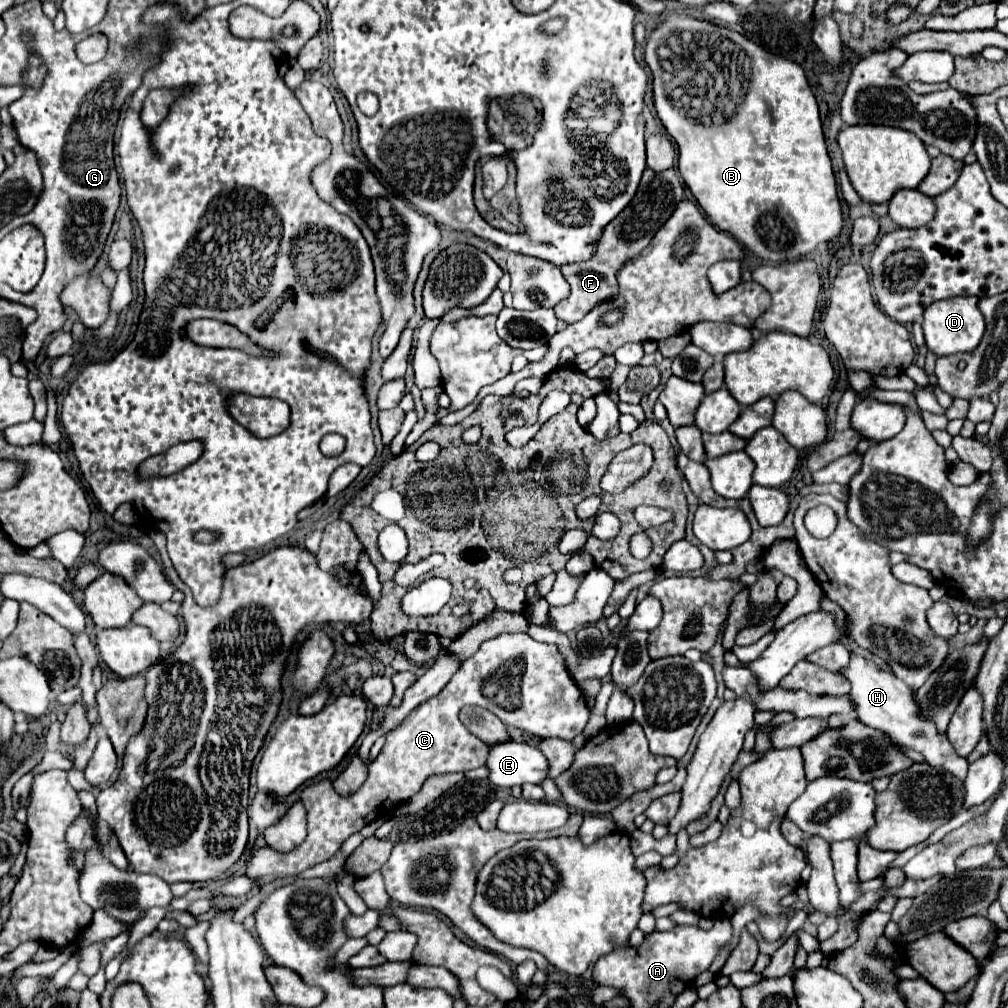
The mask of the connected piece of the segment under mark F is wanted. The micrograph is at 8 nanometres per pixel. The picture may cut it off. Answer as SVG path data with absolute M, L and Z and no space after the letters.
M646 168L640 188L634 196L634 202L630 202L624 212L620 212L606 228L598 242L596 256L588 262L580 264L566 264L562 266L562 274L566 282L570 284L570 296L556 304L554 312L564 322L578 322L582 316L586 316L594 306L614 298L618 294L618 282L616 282L616 270L626 264L630 258L638 256L652 240L652 236L662 228L662 224L670 218L676 204L684 198L684 186L676 174L674 168L664 172L654 172Z

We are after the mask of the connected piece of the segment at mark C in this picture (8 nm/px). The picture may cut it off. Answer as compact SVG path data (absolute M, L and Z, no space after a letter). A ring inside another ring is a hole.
M524 634L496 636L496 638L486 640L474 656L470 656L466 662L462 662L462 666L458 668L454 678L450 678L450 682L442 688L442 692L438 696L420 704L418 710L414 710L410 716L406 716L404 722L386 736L386 744L384 744L382 752L370 764L368 780L356 792L342 796L334 790L330 780L320 780L320 782L306 786L302 790L300 798L308 810L308 836L306 836L306 840L302 844L298 844L294 850L290 850L288 854L280 854L278 850L270 848L270 846L256 846L252 852L252 858L248 860L248 866L246 866L246 876L250 880L254 880L252 888L262 888L264 884L270 884L278 878L298 876L304 870L308 870L324 860L330 860L342 848L346 838L360 832L372 820L380 818L380 814L392 814L394 808L398 808L402 802L412 798L422 788L422 784L428 776L448 774L448 772L466 772L466 770L484 766L488 746L484 742L480 742L476 736L470 736L470 732L458 720L458 712L466 704L482 706L482 708L494 712L496 716L500 716L502 722L508 722L510 726L516 726L516 728L526 730L526 732L540 736L540 738L558 736L562 740L572 740L574 736L578 736L584 730L588 716L590 716L590 712L586 708L584 694L576 686L576 682L570 678L570 672L566 672L564 656L560 654L560 650L554 644L536 642L534 638L524 636Z

